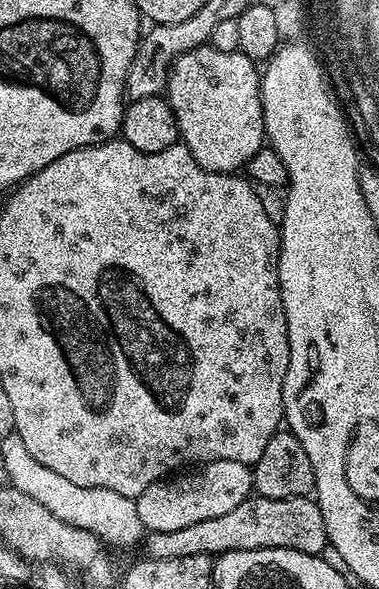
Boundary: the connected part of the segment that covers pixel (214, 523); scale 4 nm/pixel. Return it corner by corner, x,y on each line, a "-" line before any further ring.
252,494
239,501
231,513
223,517
211,517
184,529
152,532
144,540
148,558
178,559
192,555
220,557
227,551
258,551
259,549
291,549
299,553
320,556
323,548
330,544
327,525
316,498
303,497
263,497

